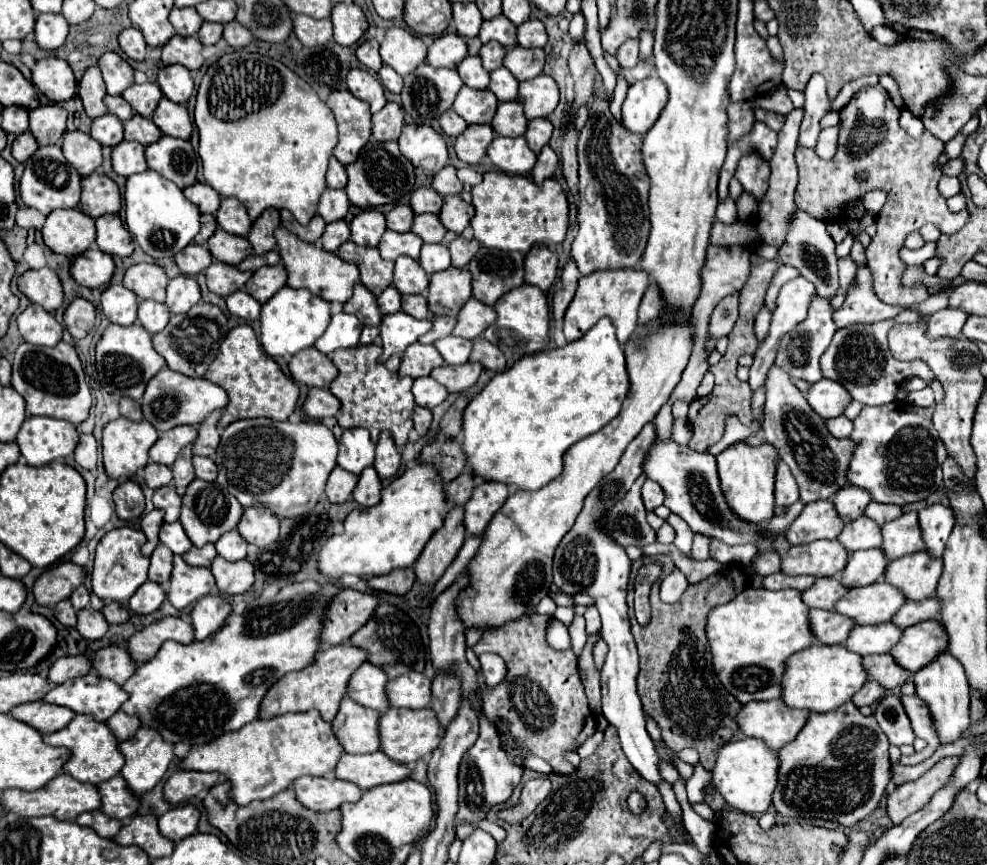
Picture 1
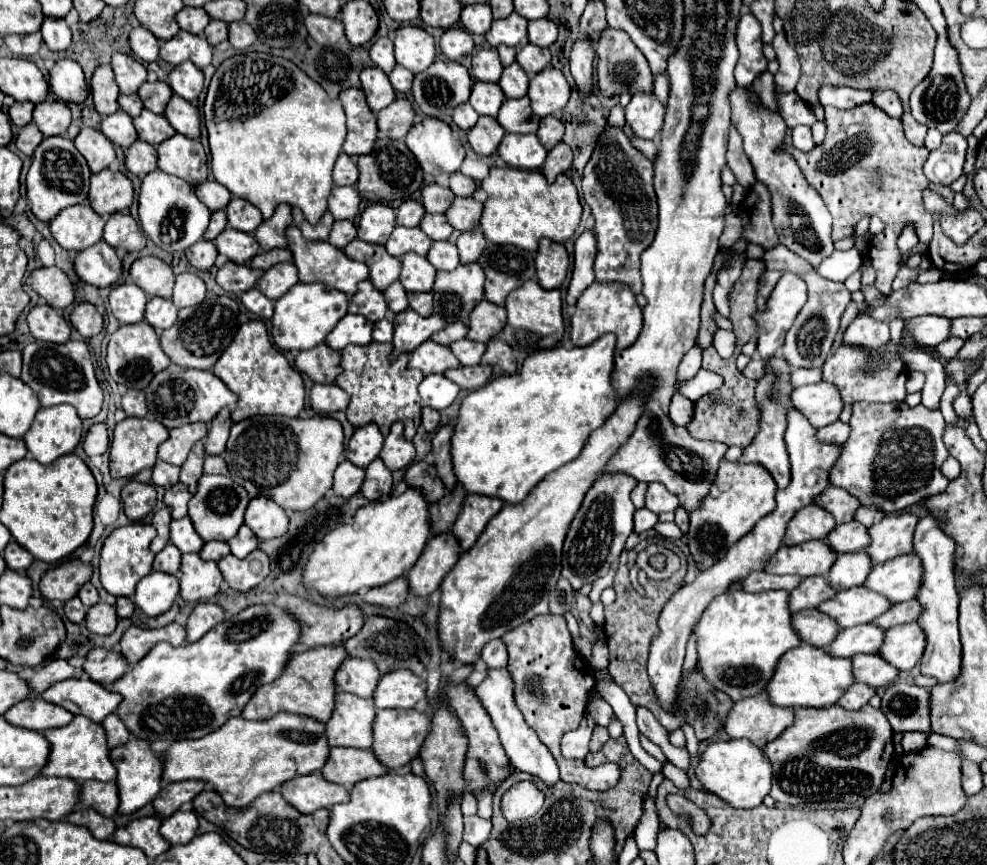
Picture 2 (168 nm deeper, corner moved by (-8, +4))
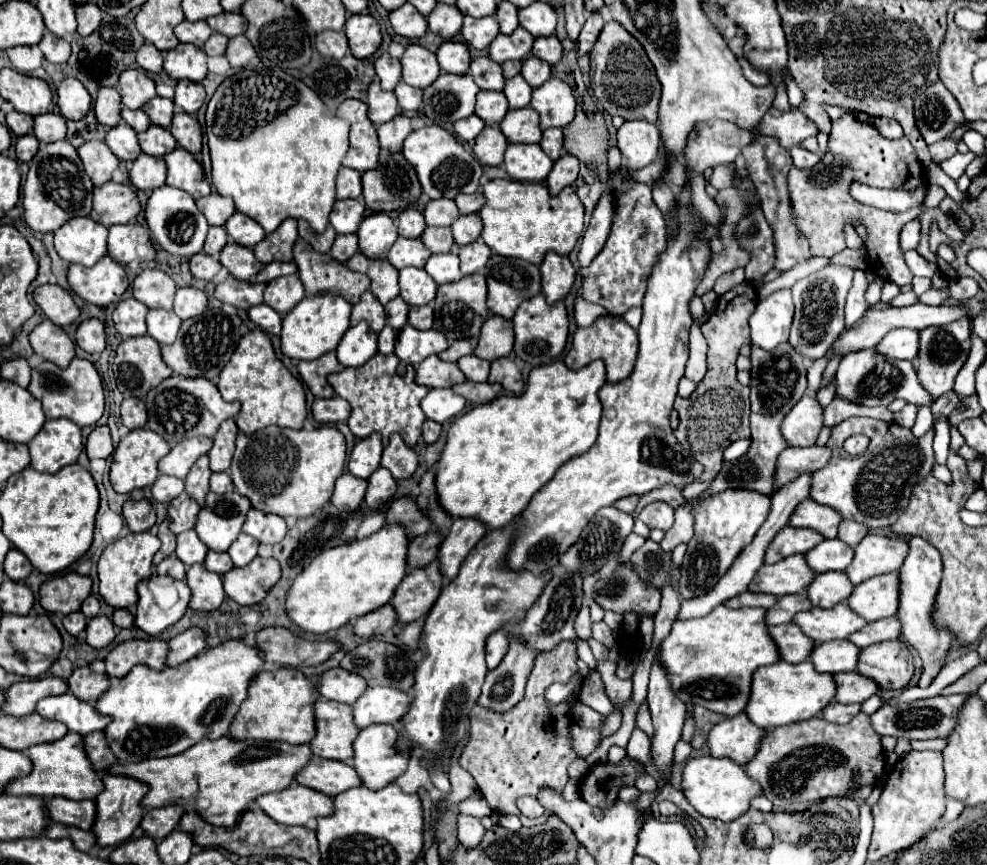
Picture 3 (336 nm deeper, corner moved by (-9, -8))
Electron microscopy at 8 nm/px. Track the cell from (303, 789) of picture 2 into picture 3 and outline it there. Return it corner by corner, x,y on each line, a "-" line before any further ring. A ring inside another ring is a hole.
290,785
284,791
268,793
256,799
256,805
278,823
284,825
306,825
308,819
328,817
334,813
334,799
306,789
302,785

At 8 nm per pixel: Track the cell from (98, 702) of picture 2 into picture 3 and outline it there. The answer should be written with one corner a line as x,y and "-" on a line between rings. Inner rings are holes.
64,693
58,697
46,697
38,701
36,713
40,713
46,719
54,719
64,723
70,731
84,731
84,735
92,731
102,731
110,723
110,717
100,715
90,703
80,701
78,697

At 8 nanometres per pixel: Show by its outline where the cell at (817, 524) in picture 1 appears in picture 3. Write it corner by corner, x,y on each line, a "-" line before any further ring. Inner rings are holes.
786,527
782,529
782,533
778,533
778,537
774,537
774,541
770,543
768,551
766,551
766,563
776,563
784,557
796,555
796,553
808,553
810,549
814,549
820,541
822,541
822,533
814,531
814,529
804,529
804,527

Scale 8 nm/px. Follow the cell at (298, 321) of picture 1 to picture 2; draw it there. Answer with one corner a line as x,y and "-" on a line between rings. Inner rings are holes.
297,283
281,299
275,301
273,315
273,341
283,351
303,351
325,341
331,329
345,317
349,299
345,293
331,289
323,283

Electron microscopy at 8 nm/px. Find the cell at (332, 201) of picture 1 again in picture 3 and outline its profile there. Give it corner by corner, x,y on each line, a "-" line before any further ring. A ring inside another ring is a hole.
338,199
330,211
330,223
336,233
356,233
364,217
364,205
358,199

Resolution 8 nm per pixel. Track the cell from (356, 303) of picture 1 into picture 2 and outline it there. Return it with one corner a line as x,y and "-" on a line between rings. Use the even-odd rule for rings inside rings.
369,279
357,283
357,293
349,301
349,313
359,313
373,323
385,319
387,305
385,305
383,293
377,291

